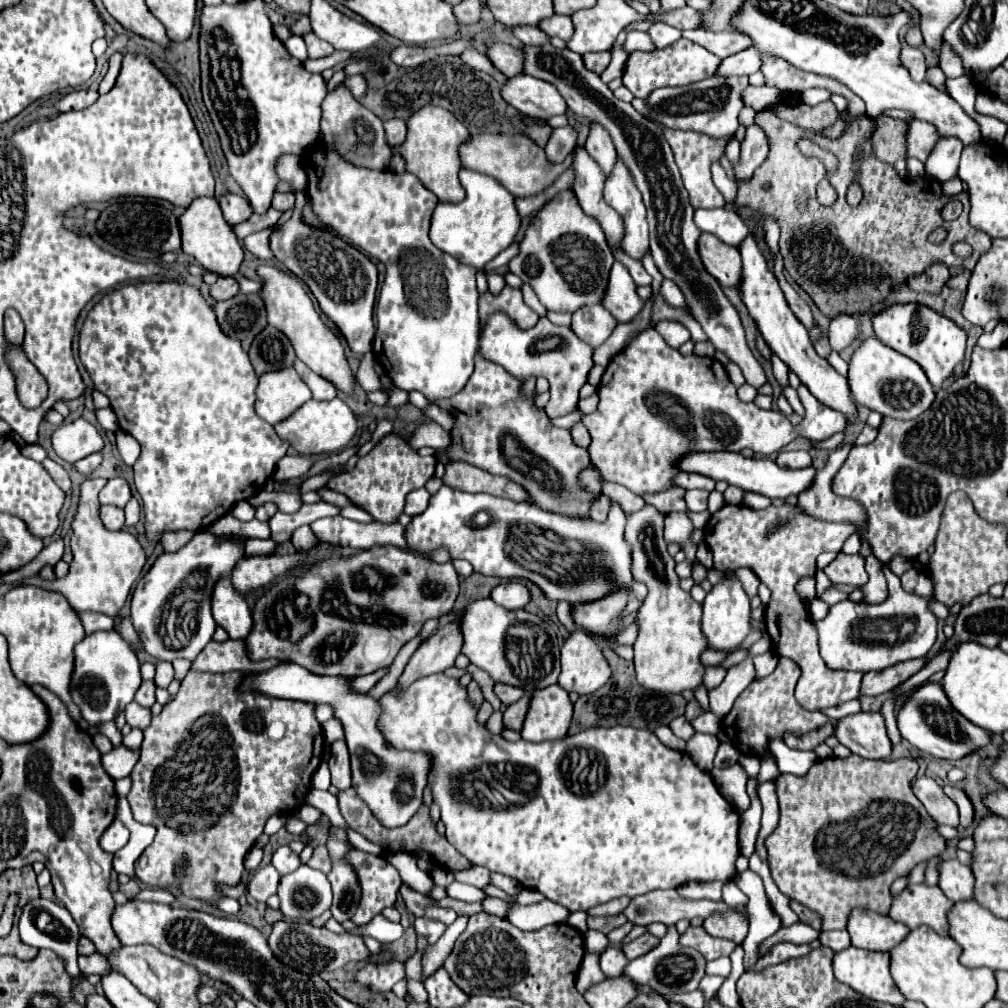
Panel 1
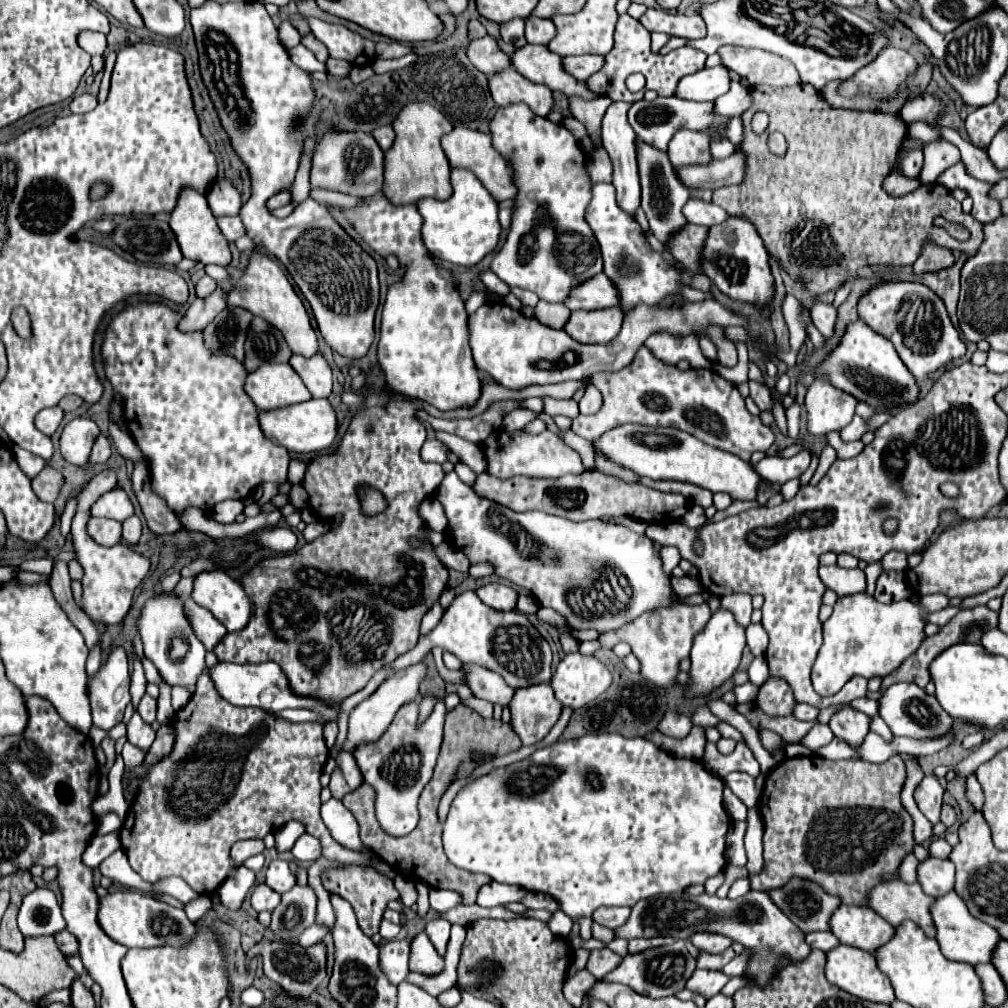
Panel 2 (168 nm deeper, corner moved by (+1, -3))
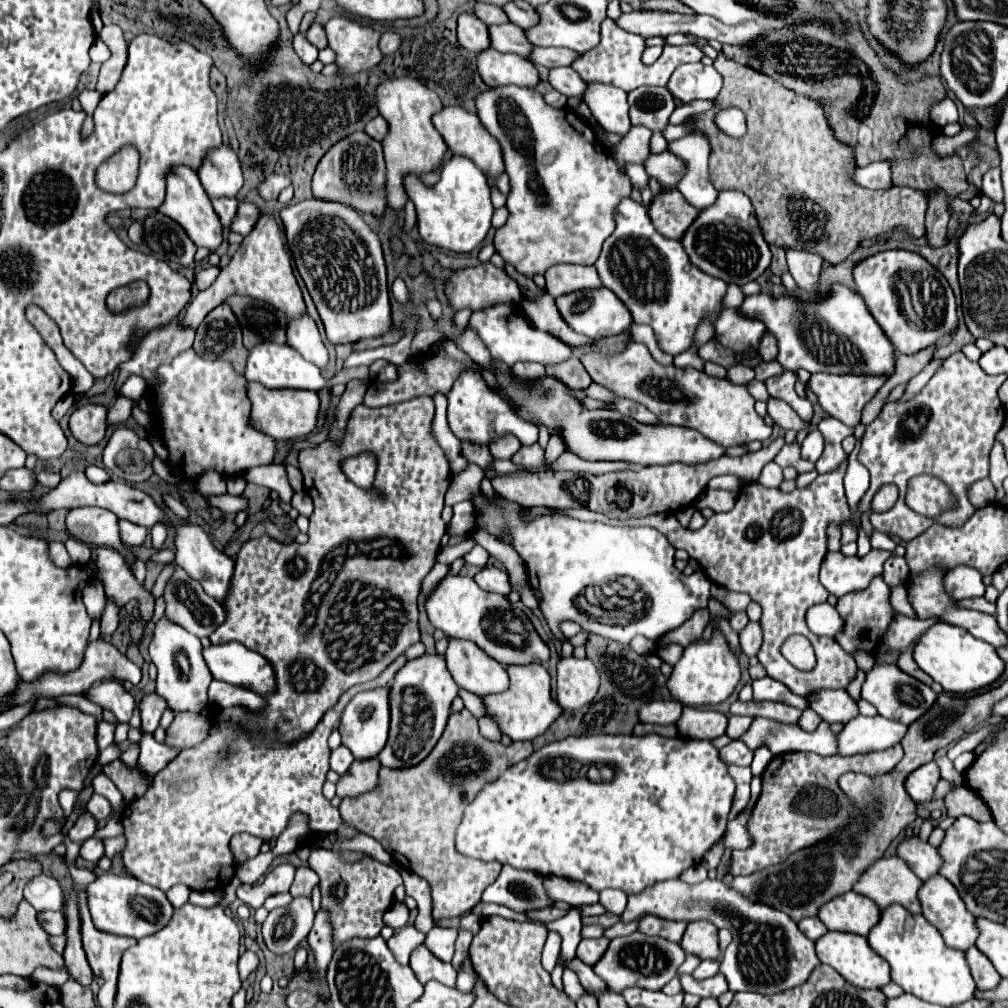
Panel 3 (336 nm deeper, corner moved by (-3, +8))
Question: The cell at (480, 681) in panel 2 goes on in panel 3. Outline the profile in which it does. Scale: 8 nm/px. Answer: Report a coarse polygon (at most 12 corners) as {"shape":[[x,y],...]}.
{"shape":[[449,638],[445,660],[463,690],[507,690],[505,668],[471,640]]}

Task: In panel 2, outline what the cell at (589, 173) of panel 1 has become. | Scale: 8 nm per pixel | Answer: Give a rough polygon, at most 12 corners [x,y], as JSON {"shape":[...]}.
{"shape":[[595,183],[585,219],[621,305],[657,305],[677,281],[709,291],[705,275],[679,273],[639,223]]}

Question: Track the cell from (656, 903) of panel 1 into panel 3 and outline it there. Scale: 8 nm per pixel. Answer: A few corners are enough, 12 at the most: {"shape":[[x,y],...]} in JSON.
{"shape":[[665,880],[631,894],[621,920],[707,918],[733,940],[731,992],[777,994],[819,966],[785,912],[719,880]]}

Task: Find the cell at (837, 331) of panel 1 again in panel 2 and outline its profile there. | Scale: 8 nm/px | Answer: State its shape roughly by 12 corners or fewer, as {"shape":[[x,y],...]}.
{"shape":[[829,303],[811,307],[813,325],[825,339],[835,335],[837,311]]}

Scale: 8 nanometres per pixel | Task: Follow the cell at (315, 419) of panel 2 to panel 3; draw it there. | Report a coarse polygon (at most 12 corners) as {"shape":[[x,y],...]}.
{"shape":[[247,382],[249,422],[275,440],[317,426],[319,396]]}

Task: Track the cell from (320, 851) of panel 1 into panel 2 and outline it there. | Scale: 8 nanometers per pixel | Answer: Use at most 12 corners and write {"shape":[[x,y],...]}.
{"shape":[[363,865],[331,867],[321,881],[353,905],[367,937],[399,899],[393,879]]}

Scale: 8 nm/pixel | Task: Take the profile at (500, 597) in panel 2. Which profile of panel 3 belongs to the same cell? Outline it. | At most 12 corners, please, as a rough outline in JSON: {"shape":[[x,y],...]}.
{"shape":[[483,568],[473,576],[485,592],[509,594],[509,576],[499,568]]}

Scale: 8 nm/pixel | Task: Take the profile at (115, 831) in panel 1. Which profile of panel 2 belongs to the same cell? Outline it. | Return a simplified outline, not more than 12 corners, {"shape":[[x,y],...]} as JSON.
{"shape":[[119,831],[95,835],[83,853],[89,867],[99,867],[121,849]]}

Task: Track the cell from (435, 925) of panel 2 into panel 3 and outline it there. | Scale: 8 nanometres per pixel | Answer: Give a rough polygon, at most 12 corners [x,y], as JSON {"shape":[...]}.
{"shape":[[433,926],[425,948],[451,962],[457,930]]}

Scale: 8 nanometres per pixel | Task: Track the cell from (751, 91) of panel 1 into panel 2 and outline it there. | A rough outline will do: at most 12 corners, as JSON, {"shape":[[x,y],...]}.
{"shape":[[733,83],[715,101],[721,115],[737,117],[753,105],[751,89]]}

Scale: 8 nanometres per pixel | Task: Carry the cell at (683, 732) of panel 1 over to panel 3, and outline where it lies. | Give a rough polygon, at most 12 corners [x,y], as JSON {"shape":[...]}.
{"shape":[[675,700],[643,704],[639,722],[675,724],[683,706]]}

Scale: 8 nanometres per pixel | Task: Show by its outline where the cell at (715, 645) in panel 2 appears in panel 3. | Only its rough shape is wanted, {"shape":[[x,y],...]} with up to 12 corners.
{"shape":[[721,630],[689,644],[667,680],[683,706],[715,706],[739,684]]}

